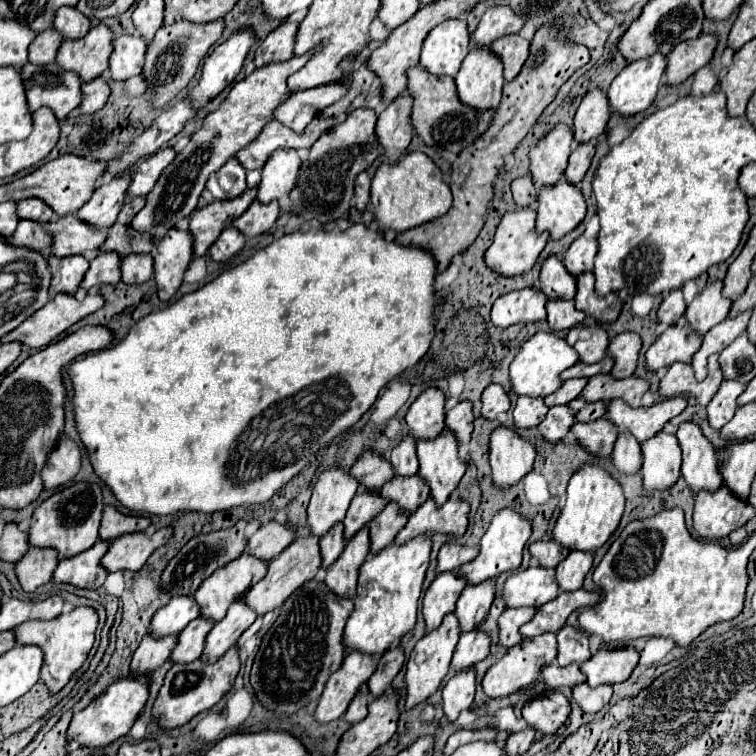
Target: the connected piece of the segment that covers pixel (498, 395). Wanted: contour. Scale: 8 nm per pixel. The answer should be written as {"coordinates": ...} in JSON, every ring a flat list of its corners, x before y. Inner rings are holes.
{"coordinates":[[490,384,482,392,482,416,486,420,496,420,498,414,508,412,508,408,510,408,510,398,500,384]]}

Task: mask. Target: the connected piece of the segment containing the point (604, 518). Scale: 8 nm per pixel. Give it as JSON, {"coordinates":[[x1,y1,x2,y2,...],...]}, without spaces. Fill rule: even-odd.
{"coordinates":[[582,466,570,478,568,500,554,522,552,540,568,550,592,552,608,542,612,532,618,528,622,512,624,512,624,494,620,484,602,468],[582,542,590,542,590,544,582,544]]}

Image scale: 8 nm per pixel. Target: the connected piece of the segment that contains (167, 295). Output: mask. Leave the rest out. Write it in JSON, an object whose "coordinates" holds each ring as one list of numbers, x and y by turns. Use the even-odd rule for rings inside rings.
{"coordinates":[[170,228,170,232,166,232,166,236,160,240,160,244,156,244,150,254,154,258,158,296,160,300,170,300,178,292,184,280,184,272,192,262,194,236,188,230]]}

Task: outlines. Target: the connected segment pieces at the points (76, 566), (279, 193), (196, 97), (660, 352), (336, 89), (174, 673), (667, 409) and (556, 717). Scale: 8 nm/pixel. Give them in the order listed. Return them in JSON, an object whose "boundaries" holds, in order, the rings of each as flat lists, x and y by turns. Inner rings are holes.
{"boundaries":[[[98,540,90,550,60,560,52,580,68,582,80,588,100,588,108,576,106,568,102,568,102,554,106,554,108,548,110,544,106,544,106,540]],[[276,150,262,168,262,180,258,184,258,200,262,204,278,200,290,194,290,188,298,182,302,160,296,150]],[[242,28,206,56,200,82,188,92,194,106,204,106,216,98,238,76,254,42,254,32]],[[686,322,670,326,646,350,644,368,648,372,658,372,660,368,666,368,674,362,690,364,694,352,700,348,700,342,702,342,702,338,698,334,694,334]],[[360,54,346,56,342,60,340,70,344,72,342,80,336,80,334,84,322,84,318,88,310,88,306,92,292,94,284,104,280,104,274,112,274,118,280,120,282,124,290,126,294,132,304,132,304,128,310,124,312,118,316,118,326,106,338,102,350,88,354,66,358,62]],[[236,646,230,648,226,652,226,656,222,656,216,664,202,664,200,660,194,660,190,664,174,664,168,670,164,684,152,706,152,714,154,714,156,722,160,724,160,728,178,728,178,726,190,722,196,714,210,710,232,688,238,670,240,670,240,660,238,660]],[[684,396,662,400,660,404,654,404,650,408,630,408,622,400,612,400,606,408,606,420,616,424,620,430,632,432,638,442,644,442,658,434,668,420,684,412,684,408]],[[548,692,538,696,530,704,522,708,522,716,530,728,542,732,544,736,552,736,568,718,570,704,568,698,560,692]]]}

